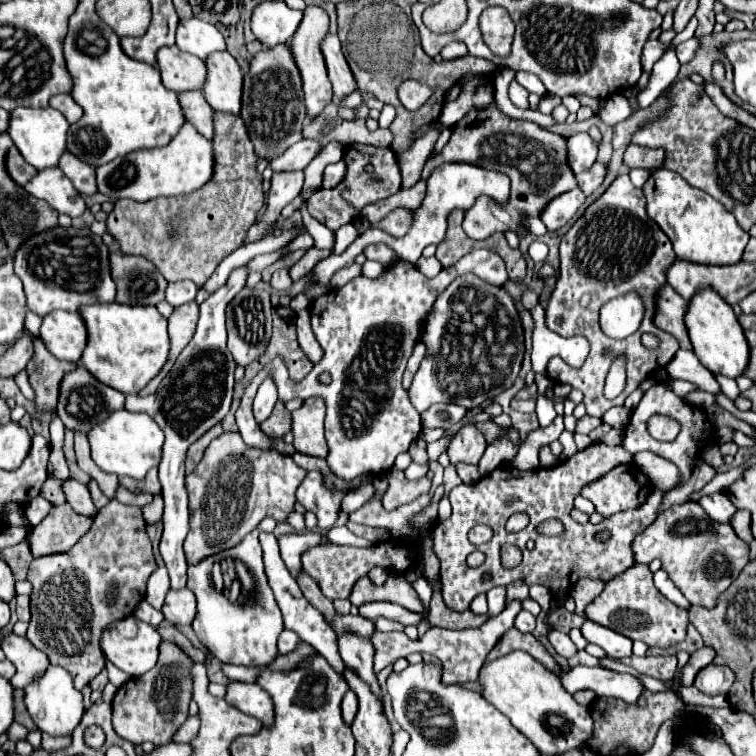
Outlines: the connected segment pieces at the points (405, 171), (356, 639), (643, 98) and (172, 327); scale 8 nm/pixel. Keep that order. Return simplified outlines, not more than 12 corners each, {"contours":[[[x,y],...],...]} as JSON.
{"contours":[[[429,130],[405,152],[395,154],[403,188],[421,178],[439,132]],[[355,632],[337,636],[343,662],[381,696],[373,674],[373,644]],[[675,52],[663,54],[653,66],[649,84],[637,96],[639,110],[679,76]],[[195,302],[175,308],[169,318],[169,360],[141,390],[157,391],[185,344],[193,338],[199,306]]]}

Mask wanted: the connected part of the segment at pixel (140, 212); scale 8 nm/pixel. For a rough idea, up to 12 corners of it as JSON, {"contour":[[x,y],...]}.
{"contour":[[213,114],[197,192],[117,200],[107,232],[201,288],[261,210],[241,116]]}

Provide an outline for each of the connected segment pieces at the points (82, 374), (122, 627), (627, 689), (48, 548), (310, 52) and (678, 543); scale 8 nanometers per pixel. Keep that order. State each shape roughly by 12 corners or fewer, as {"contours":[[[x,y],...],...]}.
{"contours":[[[83,366],[59,384],[57,416],[81,430],[123,408],[125,396]],[[135,616],[101,634],[101,652],[133,678],[157,664],[161,636]],[[573,666],[557,678],[569,694],[593,690],[629,704],[645,690],[637,678],[603,666]],[[53,506],[29,534],[33,558],[71,550],[91,516]],[[307,6],[291,54],[299,68],[307,116],[329,104],[329,76],[319,40],[329,16]],[[669,508],[631,546],[713,608],[749,562],[731,524]]]}

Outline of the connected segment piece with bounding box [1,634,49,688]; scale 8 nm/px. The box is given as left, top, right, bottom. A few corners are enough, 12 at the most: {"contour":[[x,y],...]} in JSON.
{"contour":[[23,636],[1,640],[7,660],[17,668],[13,688],[25,688],[49,666]]}

